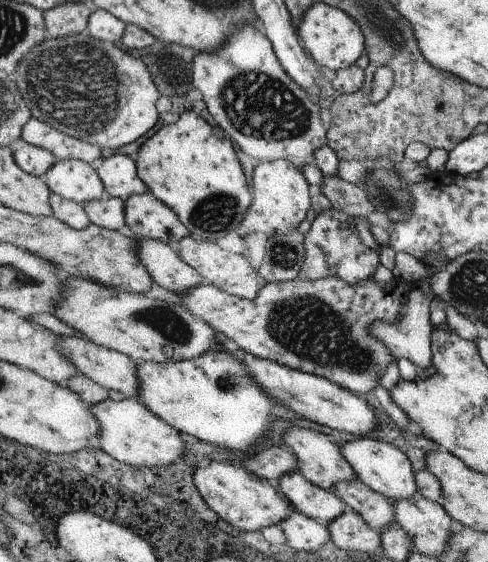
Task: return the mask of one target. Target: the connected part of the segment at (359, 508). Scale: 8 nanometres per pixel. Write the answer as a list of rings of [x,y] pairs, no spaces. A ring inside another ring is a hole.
[[[360,479],[336,482],[331,490],[375,531],[381,532],[395,522],[393,500],[372,490]]]

